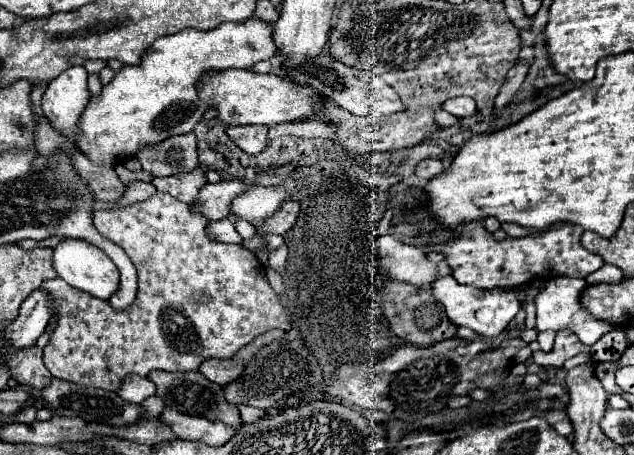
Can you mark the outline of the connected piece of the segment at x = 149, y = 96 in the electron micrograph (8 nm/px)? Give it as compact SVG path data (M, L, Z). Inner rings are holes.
M248 19L246 23L222 23L216 29L210 31L198 31L198 29L186 29L168 37L156 39L150 49L142 57L142 65L132 67L126 65L120 73L114 75L110 85L104 85L100 97L92 97L86 111L80 119L82 135L78 137L80 151L98 165L116 165L114 159L136 155L142 145L156 145L172 135L190 133L198 121L202 121L204 113L208 111L208 103L204 103L198 97L198 89L194 85L200 83L200 79L214 71L224 69L252 69L258 61L268 61L278 55L278 47L274 47L274 27L272 23L260 21L260 19Z

